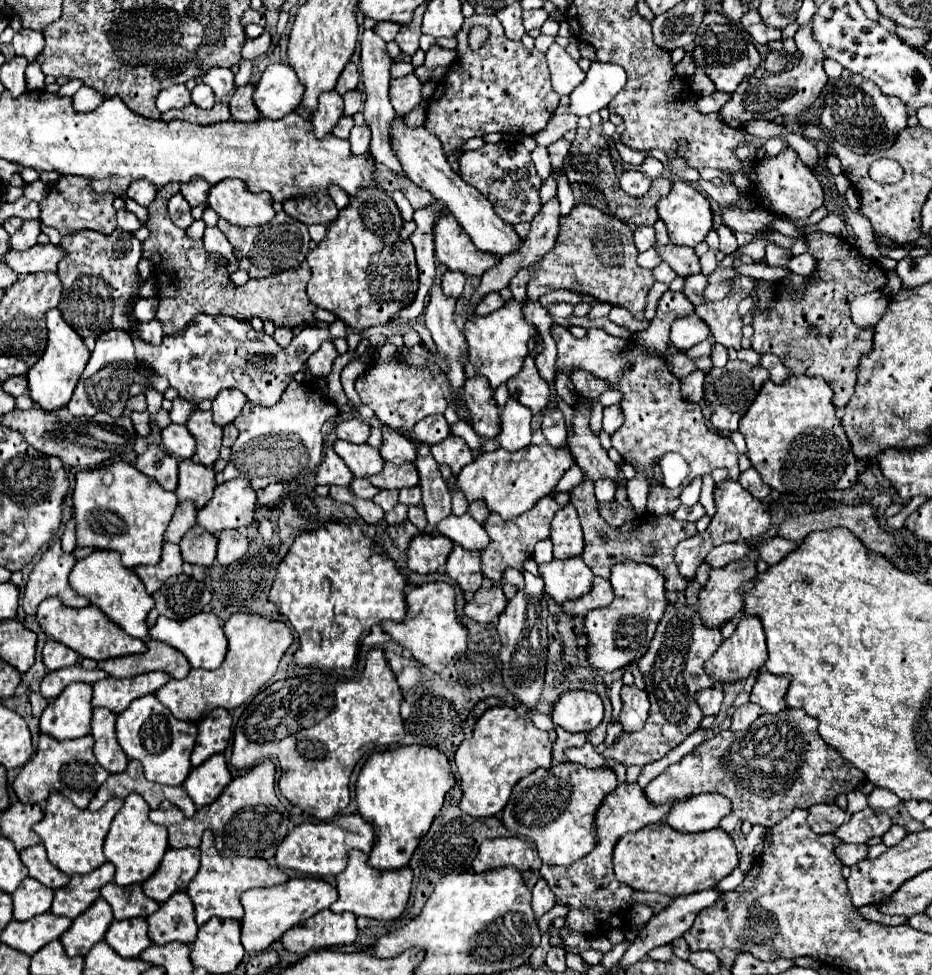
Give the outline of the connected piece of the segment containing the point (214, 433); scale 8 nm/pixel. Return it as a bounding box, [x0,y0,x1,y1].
[187,408,221,466]

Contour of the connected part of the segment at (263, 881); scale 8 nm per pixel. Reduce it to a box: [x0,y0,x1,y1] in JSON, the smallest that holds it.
[187,830,287,926]

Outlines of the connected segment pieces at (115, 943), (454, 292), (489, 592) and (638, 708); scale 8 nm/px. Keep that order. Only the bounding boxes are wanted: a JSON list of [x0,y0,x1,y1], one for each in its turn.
[[105,918,151,958],[439,272,465,298],[465,588,507,622],[619,686,649,732]]

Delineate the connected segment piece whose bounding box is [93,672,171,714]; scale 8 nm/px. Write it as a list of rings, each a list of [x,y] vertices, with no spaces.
[[[149,672],[125,680],[107,676],[93,684],[93,706],[103,706],[115,714],[121,714],[131,704],[131,700],[145,694],[153,694],[169,680],[171,676],[167,672]]]

